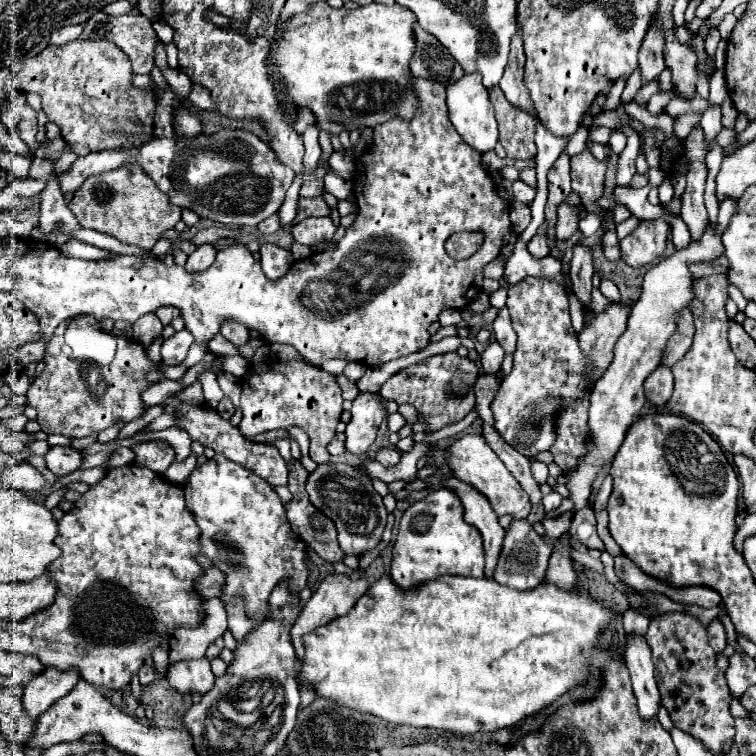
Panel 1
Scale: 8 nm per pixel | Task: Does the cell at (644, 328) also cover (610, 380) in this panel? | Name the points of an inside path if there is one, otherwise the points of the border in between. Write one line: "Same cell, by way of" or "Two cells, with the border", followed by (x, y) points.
Same cell, by way of (630, 355)

